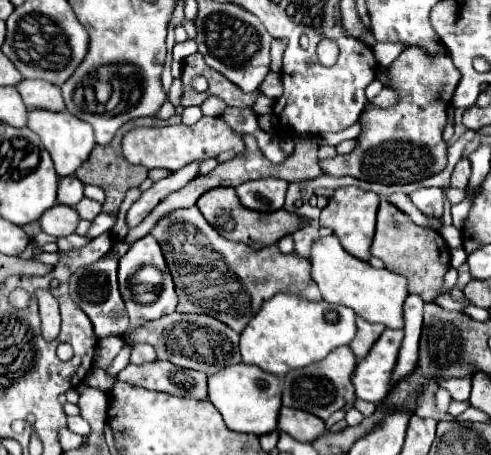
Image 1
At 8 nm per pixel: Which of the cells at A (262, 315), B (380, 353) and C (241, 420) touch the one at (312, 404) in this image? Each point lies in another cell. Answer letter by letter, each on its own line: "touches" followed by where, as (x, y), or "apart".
A: touches (316, 361)
B: touches (350, 378)
C: touches (281, 390)

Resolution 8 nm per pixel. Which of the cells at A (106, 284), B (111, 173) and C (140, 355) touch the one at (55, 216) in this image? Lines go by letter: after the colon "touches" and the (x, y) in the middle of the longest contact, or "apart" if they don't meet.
A: apart
B: apart
C: apart

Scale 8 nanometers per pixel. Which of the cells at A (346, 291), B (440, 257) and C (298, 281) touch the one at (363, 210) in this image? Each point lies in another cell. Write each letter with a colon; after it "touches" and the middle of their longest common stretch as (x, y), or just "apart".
A: touches (348, 252)
B: touches (375, 228)
C: apart

